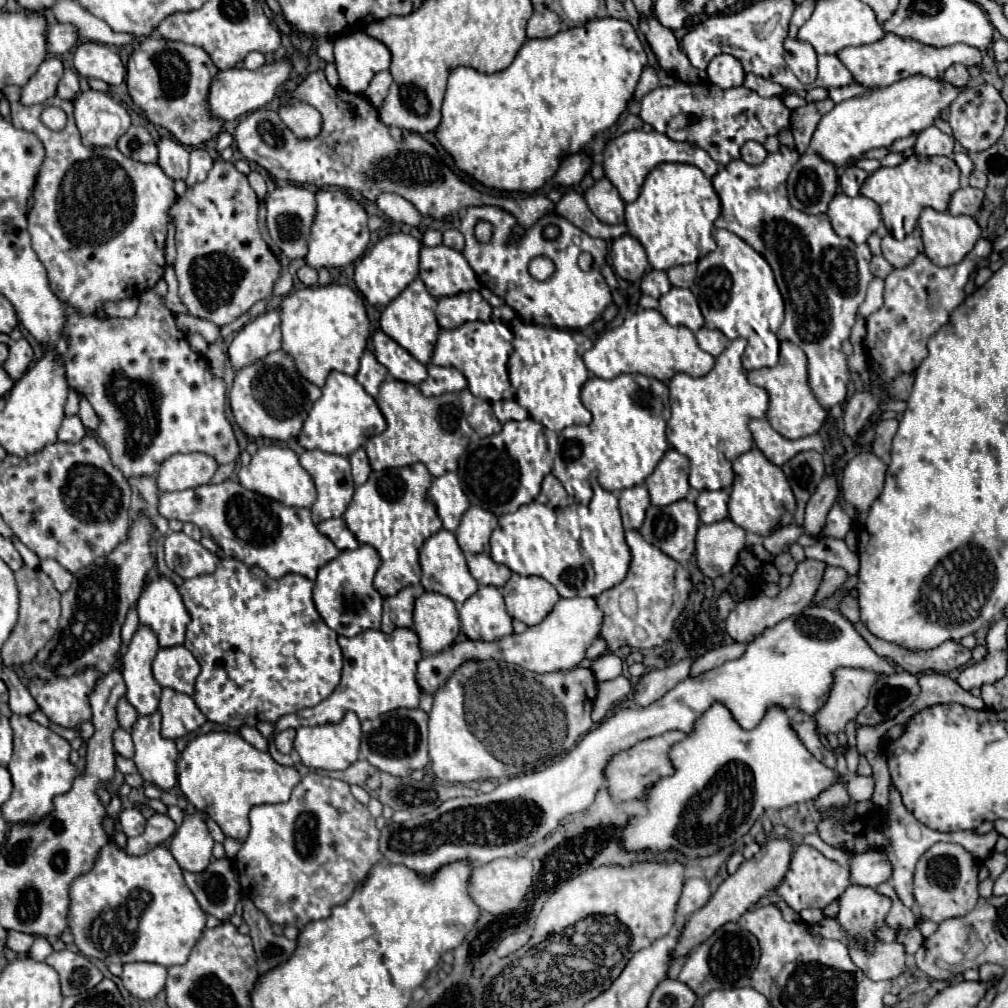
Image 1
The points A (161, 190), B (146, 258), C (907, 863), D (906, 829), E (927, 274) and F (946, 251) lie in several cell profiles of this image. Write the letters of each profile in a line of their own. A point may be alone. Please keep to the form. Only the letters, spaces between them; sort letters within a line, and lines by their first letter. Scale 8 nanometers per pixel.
A B
C D
E
F

